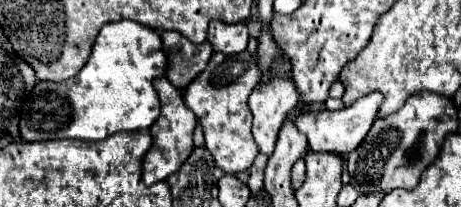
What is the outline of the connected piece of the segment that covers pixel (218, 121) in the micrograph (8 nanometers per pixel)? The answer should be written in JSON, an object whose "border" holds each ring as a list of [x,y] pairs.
{"border":[[[249,50],[233,56],[215,52],[207,68],[185,90],[185,102],[203,126],[205,146],[211,152],[217,168],[221,168],[227,174],[249,170],[255,156],[259,154],[251,134],[251,110],[247,106],[249,94],[259,84],[259,74],[261,70],[257,56]]]}

